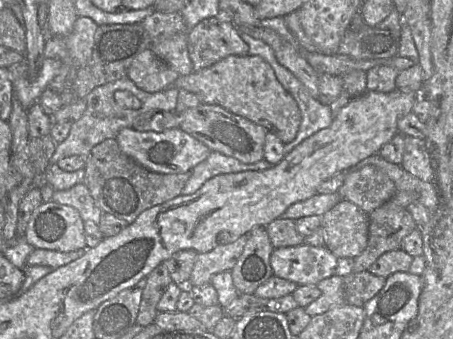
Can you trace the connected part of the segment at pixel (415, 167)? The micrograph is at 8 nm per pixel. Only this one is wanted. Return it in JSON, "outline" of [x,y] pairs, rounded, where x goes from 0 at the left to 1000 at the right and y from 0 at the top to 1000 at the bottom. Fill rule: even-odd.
{"outline":[[[896,398],[885,493],[896,507],[940,537],[960,537],[960,504],[938,410]]]}

